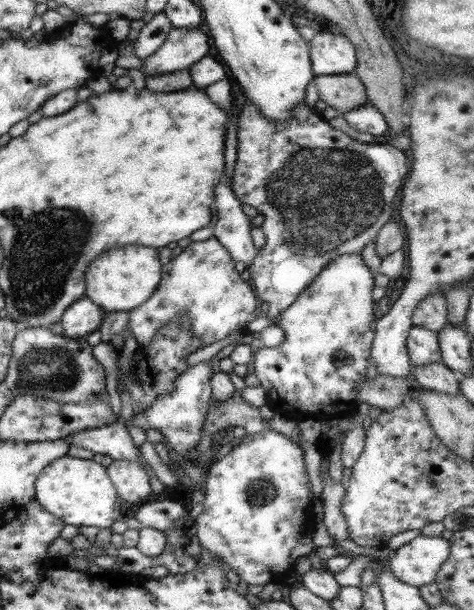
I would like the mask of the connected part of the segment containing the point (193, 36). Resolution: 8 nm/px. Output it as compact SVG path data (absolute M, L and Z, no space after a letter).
M171 27L164 42L158 50L146 56L140 67L146 77L162 73L187 69L194 62L200 60L211 45L211 40L204 28L186 29Z

